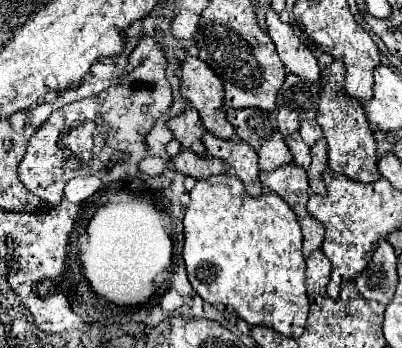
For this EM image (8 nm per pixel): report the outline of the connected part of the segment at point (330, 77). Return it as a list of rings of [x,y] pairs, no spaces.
[[[334,59],[332,65],[322,69],[316,121],[322,127],[324,137],[328,141],[328,167],[336,173],[346,175],[352,181],[372,183],[380,179],[380,173],[376,169],[376,143],[364,107],[344,91],[344,75],[346,69],[344,63],[340,63],[340,59]]]

